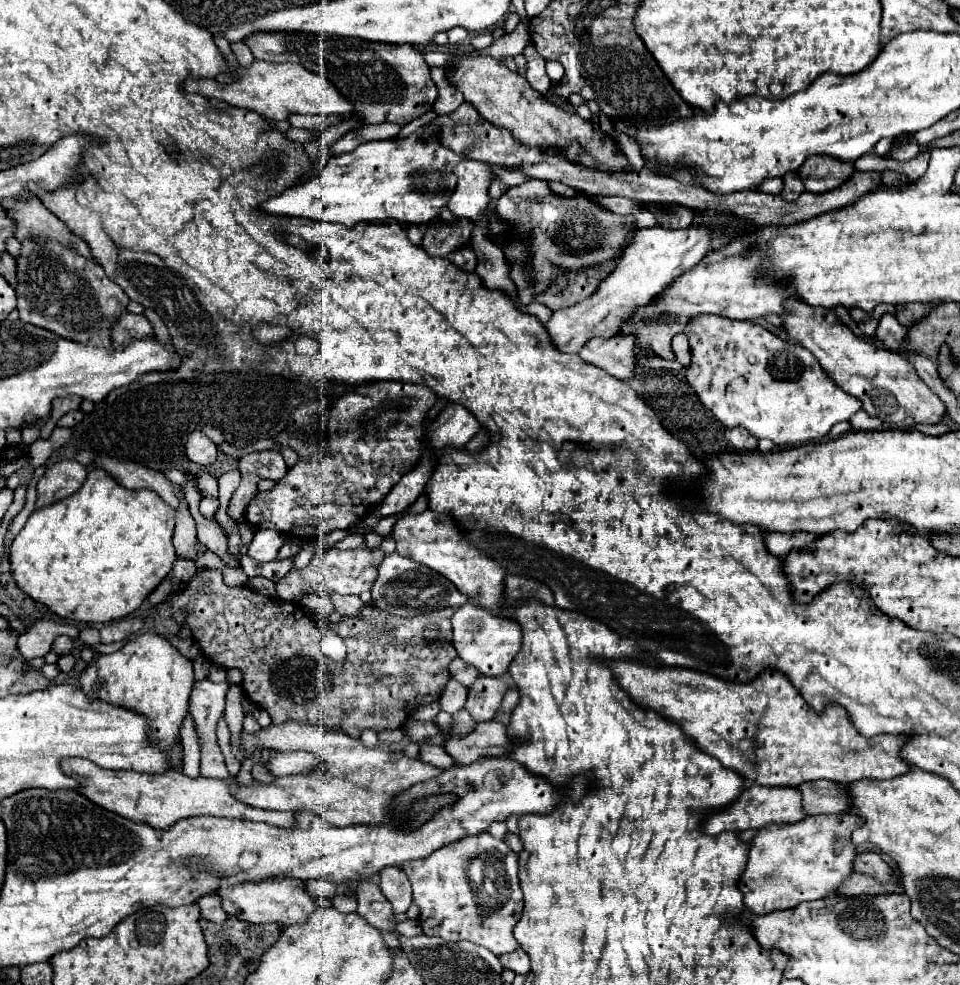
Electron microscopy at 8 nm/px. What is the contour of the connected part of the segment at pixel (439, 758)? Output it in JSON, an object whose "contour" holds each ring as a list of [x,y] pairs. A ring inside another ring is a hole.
{"contour":[[[425,745],[421,747],[421,758],[423,761],[442,769],[449,769],[457,763],[447,754],[442,745]]]}

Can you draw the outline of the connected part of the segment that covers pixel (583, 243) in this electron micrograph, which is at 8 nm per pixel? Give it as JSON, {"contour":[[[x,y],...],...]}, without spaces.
{"contour":[[[529,180],[507,188],[497,200],[495,214],[509,224],[503,240],[503,252],[511,262],[509,278],[517,286],[517,300],[531,304],[537,294],[551,288],[553,280],[565,270],[595,268],[601,262],[619,260],[625,248],[633,242],[633,232],[639,228],[633,216],[619,216],[597,204],[591,196],[579,192],[575,196],[555,194],[547,182]]]}

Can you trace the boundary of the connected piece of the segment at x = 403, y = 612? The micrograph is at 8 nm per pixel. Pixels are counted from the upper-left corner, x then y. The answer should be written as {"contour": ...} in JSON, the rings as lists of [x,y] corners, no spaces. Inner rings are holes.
{"contour":[[[391,554],[381,562],[379,576],[371,588],[371,596],[371,604],[375,608],[387,610],[393,616],[421,616],[427,610],[439,610],[447,606],[459,608],[467,602],[467,596],[461,594],[447,578],[399,554]]]}

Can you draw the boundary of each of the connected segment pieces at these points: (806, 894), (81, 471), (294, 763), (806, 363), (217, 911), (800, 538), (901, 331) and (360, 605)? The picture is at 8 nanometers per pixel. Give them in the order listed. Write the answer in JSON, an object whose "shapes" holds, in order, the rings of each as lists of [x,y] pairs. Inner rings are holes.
{"shapes":[[[[805,816],[787,826],[765,826],[749,844],[745,872],[739,878],[743,904],[755,914],[795,908],[801,902],[819,900],[831,894],[847,874],[857,854],[851,832],[859,824],[857,816]]],[[[63,460],[49,468],[43,478],[37,482],[37,504],[35,508],[43,508],[47,504],[59,502],[71,494],[75,494],[85,482],[87,468],[77,460]]],[[[291,752],[291,754],[271,754],[267,768],[273,776],[287,776],[287,774],[299,774],[299,772],[311,772],[315,766],[319,766],[319,758],[313,754],[303,752]]],[[[703,314],[687,324],[685,334],[691,346],[691,364],[685,368],[687,382],[697,392],[701,404],[727,428],[741,426],[755,438],[769,438],[783,446],[803,444],[807,440],[821,440],[837,422],[849,420],[857,410],[861,410],[859,398],[843,392],[805,346],[795,340],[781,340],[759,324]]],[[[211,894],[211,896],[203,896],[199,902],[199,908],[201,908],[201,916],[205,920],[211,920],[211,922],[223,922],[227,920],[227,912],[223,910],[221,906],[221,898],[217,894]]],[[[767,532],[765,546],[771,554],[783,558],[791,550],[801,550],[803,546],[809,546],[817,538],[819,534],[813,534],[813,532]]],[[[885,312],[885,314],[881,316],[881,320],[879,320],[875,338],[877,338],[879,342],[883,342],[883,346],[887,346],[889,350],[897,350],[897,348],[903,344],[905,332],[907,332],[907,328],[901,326],[891,312]]],[[[333,594],[331,600],[335,604],[335,610],[341,616],[351,616],[351,618],[359,618],[359,612],[367,606],[365,602],[361,602],[359,596],[339,596],[339,594]]]]}

